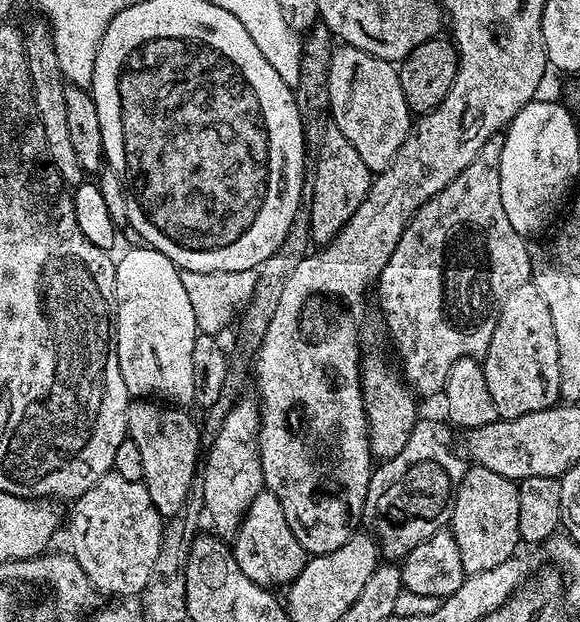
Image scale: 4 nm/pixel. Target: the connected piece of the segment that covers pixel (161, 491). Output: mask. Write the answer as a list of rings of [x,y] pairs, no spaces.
[[[131,400],[127,404],[127,432],[141,451],[142,483],[153,504],[164,516],[175,516],[187,502],[191,485],[196,485],[201,470],[199,426],[186,414],[186,409],[159,400]]]

